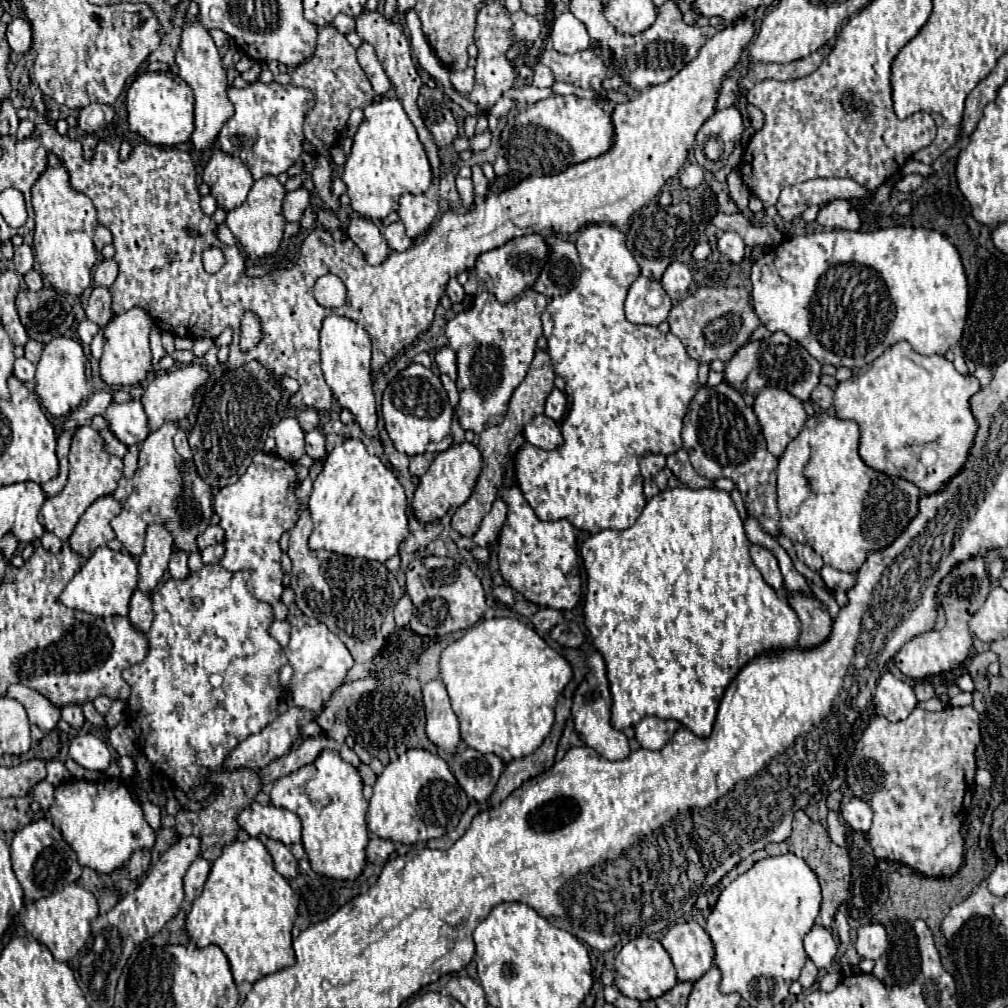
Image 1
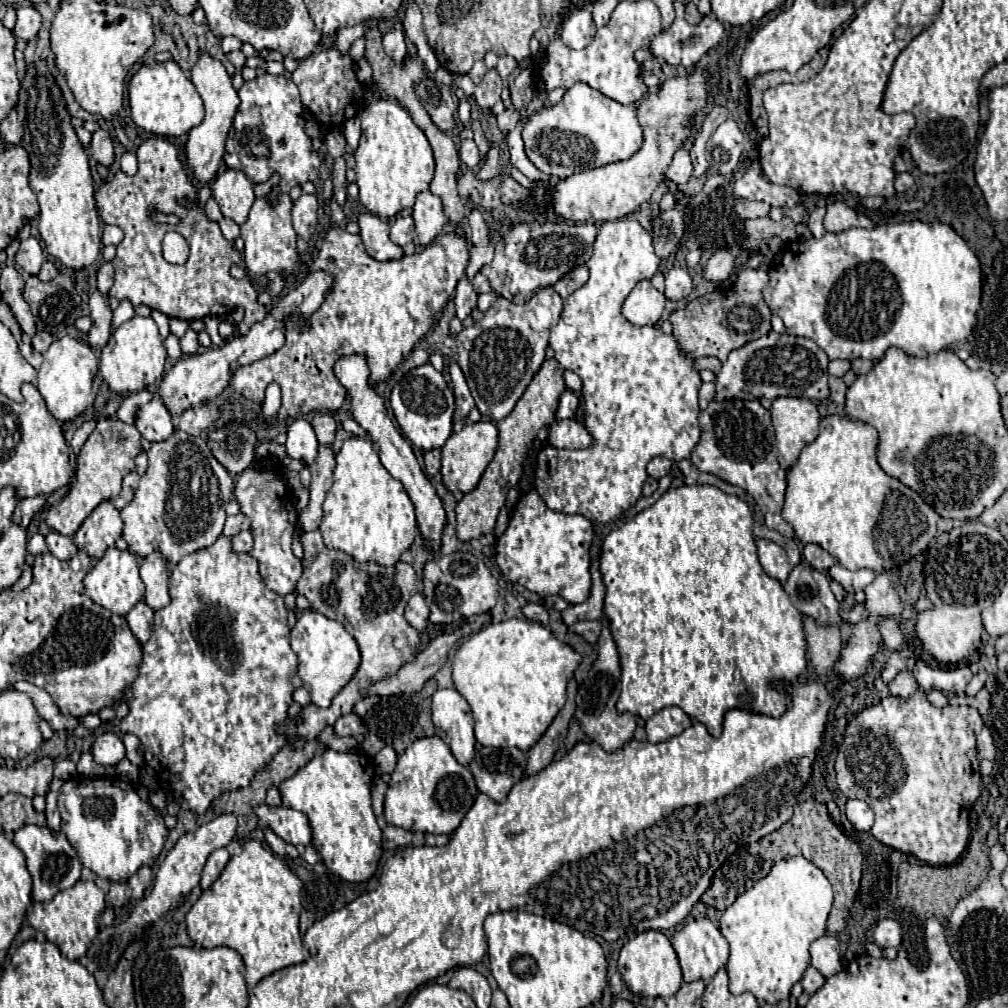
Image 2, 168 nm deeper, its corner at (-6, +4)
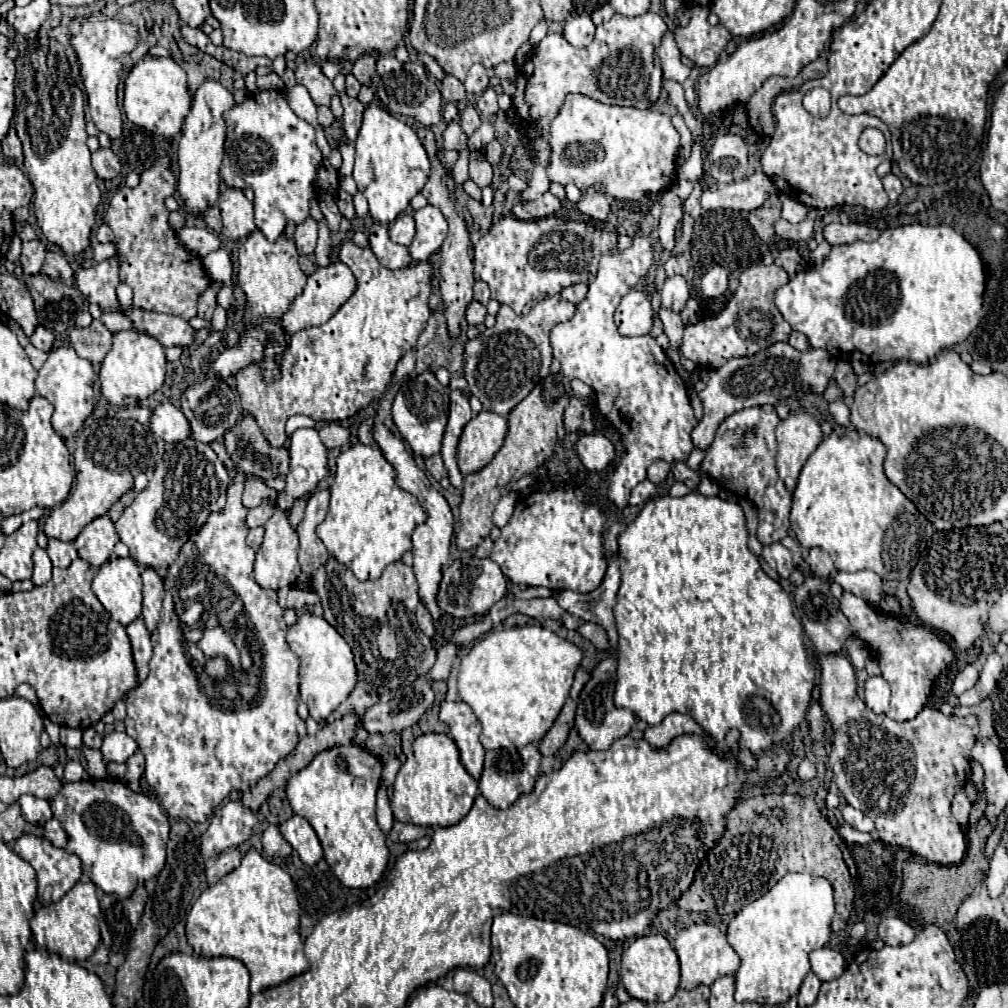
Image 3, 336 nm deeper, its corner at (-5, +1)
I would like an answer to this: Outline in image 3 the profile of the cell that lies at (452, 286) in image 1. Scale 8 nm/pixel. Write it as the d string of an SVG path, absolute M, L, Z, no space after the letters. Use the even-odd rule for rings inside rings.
M473 301L469 307L467 307L467 323L469 325L481 325L487 317L487 309L479 303L479 301Z

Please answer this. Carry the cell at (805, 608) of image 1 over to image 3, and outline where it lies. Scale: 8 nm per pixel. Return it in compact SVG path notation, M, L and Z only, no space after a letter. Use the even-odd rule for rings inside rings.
M837 653L837 655L821 655L821 707L823 711L827 713L829 721L831 721L831 729L833 729L833 743L831 743L831 753L829 753L829 765L833 769L833 781L837 783L839 791L843 793L843 797L847 799L847 803L851 807L857 807L861 809L865 815L869 815L873 821L875 821L875 827L877 827L877 835L883 843L887 845L893 845L893 847L903 847L903 849L909 849L921 857L925 857L927 861L931 863L939 863L939 865L957 865L961 863L963 855L965 855L965 849L967 849L967 841L965 841L965 835L959 827L959 823L955 823L955 817L951 815L951 799L955 795L955 791L965 785L967 777L969 777L969 769L971 769L971 747L977 739L977 733L979 733L979 725L977 725L977 717L945 717L939 709L933 709L933 707L925 707L915 719L911 721L903 721L903 723L897 723L897 721L891 721L887 715L875 715L873 711L867 709L867 705L857 697L857 679L855 679L855 669L853 665L849 663L849 659L843 655L843 653Z

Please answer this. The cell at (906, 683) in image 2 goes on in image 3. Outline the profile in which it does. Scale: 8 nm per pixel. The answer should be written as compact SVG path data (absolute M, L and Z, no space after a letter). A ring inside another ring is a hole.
M843 593L839 603L843 615L849 619L853 635L865 641L871 651L875 651L873 655L879 661L881 677L891 685L891 709L887 711L887 717L895 721L909 721L917 717L917 713L927 705L935 679L955 661L951 645L943 641L933 629L921 623L917 625L911 621L899 621L897 617L885 615L881 611L877 613L869 603L851 593Z

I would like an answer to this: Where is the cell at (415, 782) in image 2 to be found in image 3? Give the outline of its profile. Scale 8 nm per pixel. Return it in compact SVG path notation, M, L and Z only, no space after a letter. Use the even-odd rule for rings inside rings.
M427 733L413 741L411 757L402 764L393 785L391 809L397 821L447 827L459 823L473 805L477 795L477 781L467 773L459 759L459 749L449 735Z

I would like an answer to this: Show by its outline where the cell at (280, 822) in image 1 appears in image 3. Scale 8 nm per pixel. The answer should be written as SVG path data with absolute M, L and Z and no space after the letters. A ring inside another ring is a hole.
M291 817L289 821L279 825L279 831L289 841L289 845L299 853L305 865L315 865L323 859L321 841L305 817Z

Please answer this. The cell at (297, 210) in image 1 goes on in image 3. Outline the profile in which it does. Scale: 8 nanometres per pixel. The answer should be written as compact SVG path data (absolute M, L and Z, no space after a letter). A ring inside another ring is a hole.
M307 219L295 229L295 245L299 255L309 255L315 251L317 245L317 221Z

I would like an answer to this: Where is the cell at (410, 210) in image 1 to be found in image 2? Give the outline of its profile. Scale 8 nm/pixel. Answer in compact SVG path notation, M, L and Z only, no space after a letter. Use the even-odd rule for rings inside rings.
M428 190L416 196L412 218L416 224L416 238L414 238L416 246L430 244L442 232L444 224L448 222L444 208L442 208L442 200Z

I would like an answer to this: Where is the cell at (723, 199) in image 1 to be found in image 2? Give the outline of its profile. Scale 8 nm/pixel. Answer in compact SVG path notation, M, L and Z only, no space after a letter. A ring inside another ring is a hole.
M738 198L736 204L734 204L734 208L736 208L736 214L738 214L740 218L760 218L760 216L766 216L766 214L768 214L770 204Z

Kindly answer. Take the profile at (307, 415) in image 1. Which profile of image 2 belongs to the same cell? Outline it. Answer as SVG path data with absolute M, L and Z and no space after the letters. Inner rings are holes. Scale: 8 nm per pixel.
M316 412L312 418L312 428L320 444L332 444L336 434L336 420L328 412Z

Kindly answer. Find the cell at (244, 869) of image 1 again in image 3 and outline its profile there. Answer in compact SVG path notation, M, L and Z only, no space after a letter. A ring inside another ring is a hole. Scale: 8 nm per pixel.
M251 849L241 865L219 881L219 887L207 887L193 903L187 915L187 941L199 957L231 957L239 959L251 973L251 993L277 987L291 977L297 977L309 969L304 953L304 942L299 937L301 908L297 901L295 885L289 873L279 865L265 861L255 849Z

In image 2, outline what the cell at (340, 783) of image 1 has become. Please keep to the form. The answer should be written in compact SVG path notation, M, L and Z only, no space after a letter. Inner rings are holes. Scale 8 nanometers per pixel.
M326 748L278 786L282 804L308 816L312 846L322 856L326 868L346 882L366 882L376 872L382 854L382 832L370 806L372 776L374 762L368 756Z

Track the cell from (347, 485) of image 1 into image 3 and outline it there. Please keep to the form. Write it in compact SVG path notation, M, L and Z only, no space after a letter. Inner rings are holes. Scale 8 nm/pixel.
M359 443L343 451L337 459L337 475L331 485L329 513L325 521L317 527L317 535L325 543L331 557L349 567L359 581L367 581L367 579L379 579L389 563L399 561L401 555L411 549L411 533L419 523L425 523L425 519L427 515L419 505L419 501L415 499L415 495L403 491L395 483L395 469L383 457L381 449L373 449L369 445Z

